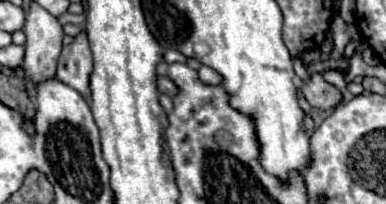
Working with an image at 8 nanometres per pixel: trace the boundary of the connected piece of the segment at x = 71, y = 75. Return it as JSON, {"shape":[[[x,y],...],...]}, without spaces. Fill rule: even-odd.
{"shape":[[[81,32],[75,36],[75,42],[63,46],[57,64],[57,80],[75,88],[87,102],[91,98],[89,74],[93,70],[93,58],[87,42],[87,34]]]}

